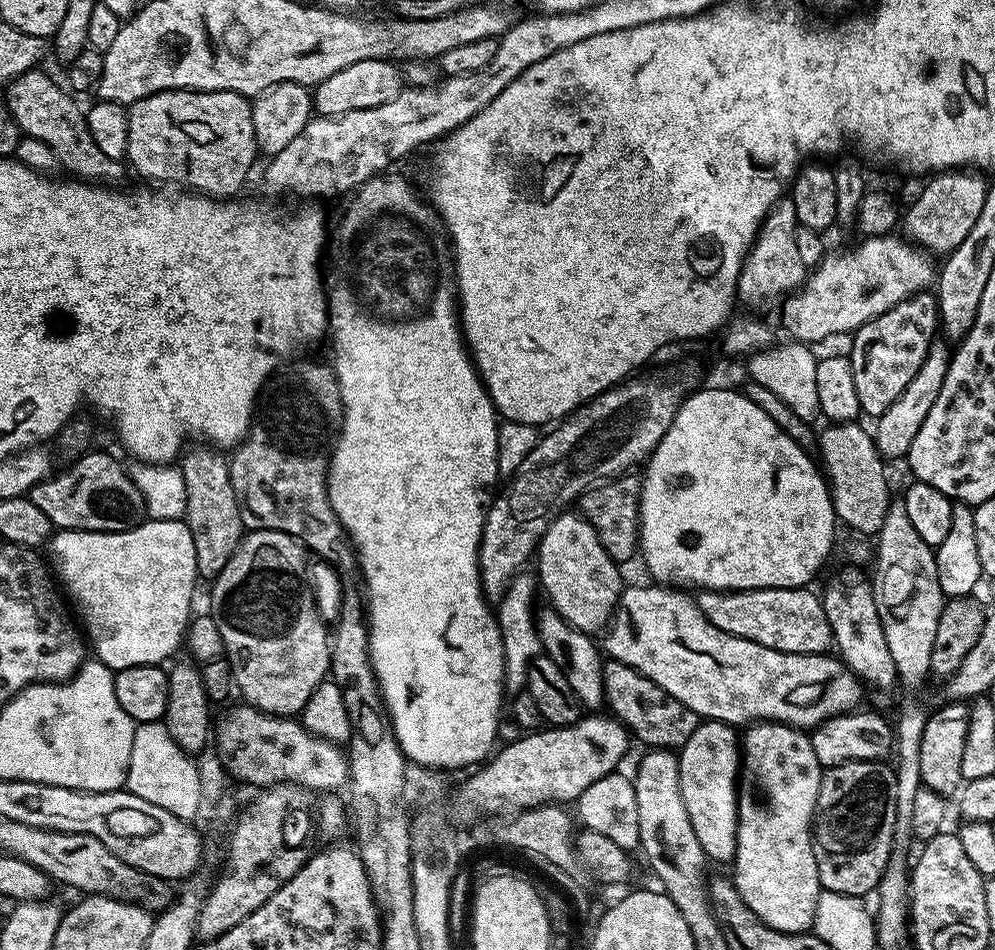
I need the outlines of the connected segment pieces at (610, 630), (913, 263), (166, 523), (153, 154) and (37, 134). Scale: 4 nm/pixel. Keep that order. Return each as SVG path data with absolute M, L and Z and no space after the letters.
M668 586L652 587L656 588L625 587L621 591L612 619L602 636L603 651L611 659L638 670L650 678L650 682L662 686L666 694L678 698L682 706L690 706L690 710L694 710L697 716L704 720L721 720L722 723L733 726L775 722L811 730L825 720L861 707L861 681L835 655L790 654L758 646L758 642L750 642L746 638L731 636L726 634L726 630L718 630L718 626L708 621L695 599L684 593L687 591L673 590Z
M889 234L886 236L872 236L859 241L860 244L842 254L832 254L829 253L825 255L824 260L813 269L805 279L804 283L801 285L801 288L794 292L792 295L789 295L785 299L784 306L784 316L782 318L785 328L793 335L791 336L795 341L799 343L815 344L814 342L820 342L826 340L832 336L838 334L847 334L855 332L862 325L868 321L872 321L876 317L880 317L886 312L886 310L892 309L894 306L901 304L903 301L908 300L910 297L915 296L917 293L922 291L927 291L934 283L936 277L936 264L930 260L931 255L926 253L923 249L920 249L917 245L906 241L903 237L898 238L899 235Z
M148 518L137 528L125 532L56 530L46 548L52 551L50 564L62 588L64 583L66 596L68 591L67 599L72 599L80 607L79 619L91 651L92 648L96 651L93 652L95 659L108 668L119 670L147 664L160 666L165 663L163 660L171 661L177 655L175 652L185 643L190 623L188 607L192 604L192 587L198 583L194 538L184 520Z
M170 90L170 91L169 91L169 92L159 92L159 93L158 93L158 94L154 94L154 95L153 95L153 96L147 96L147 97L146 97L146 98L145 98L145 100L140 100L140 101L139 101L139 102L137 102L137 103L136 103L136 104L133 104L133 105L131 105L131 107L129 107L129 108L128 108L128 154L127 154L127 157L126 157L126 160L127 160L127 163L128 163L128 164L129 164L129 165L130 165L130 168L131 168L131 164L130 164L130 163L132 163L132 168L133 168L133 170L134 170L134 171L136 171L136 172L137 172L137 174L138 174L138 175L140 175L140 176L145 176L145 178L146 178L146 179L148 179L148 180L157 180L157 182L158 182L158 183L160 183L160 184L157 184L157 185L160 185L160 186L179 186L179 187L180 187L180 188L181 188L181 189L184 189L184 190L191 190L191 191L193 191L193 192L195 192L195 193L197 193L197 194L199 194L199 195L201 195L201 196L210 196L210 197L213 197L213 198L232 198L232 197L235 197L235 196L236 196L236 195L237 195L237 193L236 193L236 191L238 191L238 190L239 190L239 188L240 188L240 187L242 187L242 186L243 186L243 184L244 184L244 179L246 179L246 178L247 178L247 176L248 176L248 175L250 175L250 174L251 174L251 172L252 172L252 163L254 163L254 162L255 162L255 160L256 160L256 156L257 156L257 157L258 157L258 149L257 149L257 147L256 147L256 135L255 135L255 134L254 134L254 118L253 118L253 117L252 117L252 104L251 104L251 103L250 103L250 100L249 100L249 97L246 97L246 96L243 96L243 95L242 95L242 94L238 94L238 93L237 93L237 92L191 92L191 90Z
M40 71L24 72L6 88L6 103L21 133L33 136L38 142L46 142L46 146L54 150L57 165L61 169L65 168L75 179L97 186L119 185L119 180L124 176L125 165L102 154L98 142L94 142L94 134L90 134L85 109L76 105L77 97L67 87L59 88L46 73Z

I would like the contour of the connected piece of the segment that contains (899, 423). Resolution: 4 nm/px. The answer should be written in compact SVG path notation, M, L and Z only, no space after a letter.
M933 342L918 370L918 374L914 374L910 386L906 386L906 390L902 390L900 397L881 416L875 417L876 448L885 461L891 462L891 460L898 459L899 456L900 459L907 457L910 442L914 442L918 430L922 430L922 422L926 422L926 414L930 414L930 406L934 406L934 402L938 402L938 394L942 390L942 382L950 359L950 348L947 348L949 345L940 343Z

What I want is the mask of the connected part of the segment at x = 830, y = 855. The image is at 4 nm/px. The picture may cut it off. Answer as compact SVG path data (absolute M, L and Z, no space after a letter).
M851 760L827 769L821 775L816 812L812 815L812 849L818 866L820 887L826 892L867 897L875 893L894 849L894 790L896 774L878 760Z

